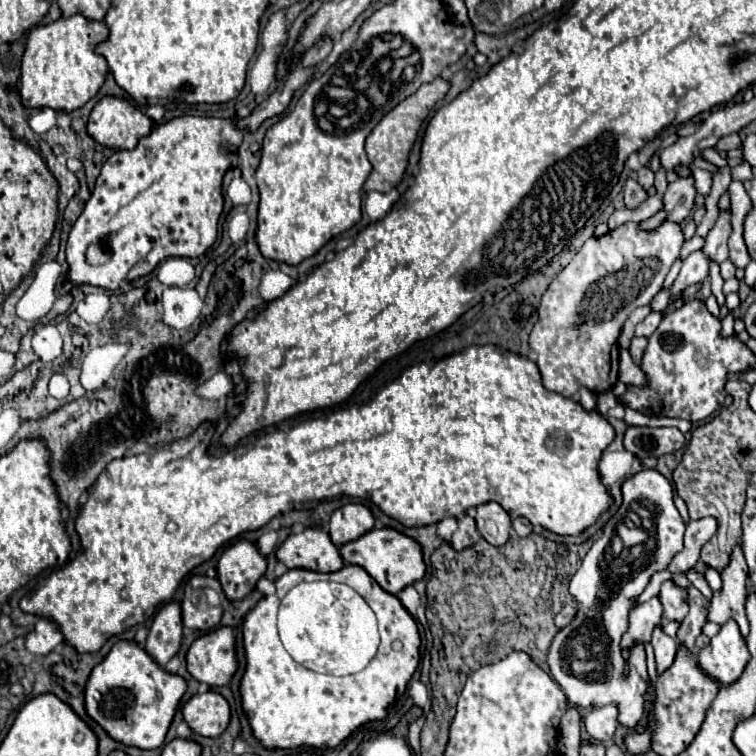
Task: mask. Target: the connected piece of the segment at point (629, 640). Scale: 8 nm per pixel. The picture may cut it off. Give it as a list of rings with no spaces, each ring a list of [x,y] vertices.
[[[657,597],[637,605],[629,613],[629,627],[627,627],[627,633],[623,635],[625,647],[621,647],[625,659],[631,655],[631,645],[635,645],[635,641],[643,641],[643,645],[651,641],[651,631],[655,625],[661,623],[661,617],[663,617],[663,607]]]

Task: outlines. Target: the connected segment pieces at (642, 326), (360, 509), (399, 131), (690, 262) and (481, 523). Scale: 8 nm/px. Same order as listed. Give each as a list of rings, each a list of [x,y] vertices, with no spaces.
[[[649,313],[649,315],[635,327],[635,335],[645,335],[645,337],[649,337],[649,335],[657,329],[657,325],[661,323],[661,319],[663,319],[661,313]]]
[[[347,503],[331,515],[331,541],[339,547],[375,527],[375,515],[361,503]]]
[[[437,77],[431,83],[423,83],[411,97],[401,101],[395,109],[391,109],[375,125],[375,129],[369,133],[369,137],[365,141],[365,151],[367,151],[367,157],[373,165],[373,171],[371,171],[371,175],[367,177],[367,181],[363,185],[365,193],[369,193],[369,191],[379,191],[379,193],[387,191],[389,193],[401,181],[401,177],[405,173],[405,167],[407,167],[409,151],[411,151],[411,147],[417,139],[417,131],[419,131],[421,123],[427,119],[429,111],[435,107],[435,103],[445,97],[447,89],[449,89],[449,83],[443,81],[441,77]]]
[[[693,251],[681,265],[679,277],[671,287],[671,299],[677,297],[685,287],[695,285],[699,281],[703,281],[709,275],[709,267],[707,267],[707,257],[703,255],[703,251]]]
[[[483,503],[475,509],[475,523],[479,533],[495,547],[507,543],[511,535],[511,519],[499,503]]]

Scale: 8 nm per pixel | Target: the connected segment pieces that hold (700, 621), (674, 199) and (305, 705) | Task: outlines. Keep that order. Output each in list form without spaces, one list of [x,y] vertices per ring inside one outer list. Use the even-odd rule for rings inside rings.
[[[683,573],[675,575],[673,581],[689,591],[689,605],[691,605],[691,609],[689,609],[687,617],[681,621],[681,627],[679,627],[679,631],[677,631],[677,641],[679,641],[681,645],[687,645],[687,649],[693,651],[693,649],[695,649],[695,637],[701,633],[701,629],[703,629],[703,625],[705,625],[707,603],[709,603],[709,601],[687,581],[687,577],[685,577]]]
[[[693,175],[677,177],[677,181],[669,183],[669,187],[665,191],[665,197],[663,197],[663,205],[665,207],[663,207],[663,211],[659,211],[655,217],[651,217],[645,223],[641,223],[641,227],[643,229],[653,229],[661,221],[683,223],[693,211],[695,197],[697,197],[697,191],[695,191]]]
[[[343,565],[339,571],[333,573],[321,573],[321,571],[311,571],[311,569],[289,569],[287,573],[283,573],[277,581],[277,597],[263,597],[245,617],[243,623],[243,645],[245,645],[245,655],[247,655],[247,669],[245,675],[241,679],[241,701],[243,701],[243,709],[249,717],[253,735],[269,749],[273,747],[281,747],[281,749],[295,749],[295,747],[317,747],[317,749],[333,749],[337,747],[343,739],[347,739],[357,727],[369,723],[369,721],[377,721],[377,719],[385,719],[387,717],[387,709],[389,705],[401,697],[405,693],[405,687],[409,683],[409,679],[413,677],[417,665],[419,665],[419,647],[421,647],[421,637],[417,631],[417,623],[415,619],[409,615],[409,611],[403,607],[403,603],[399,601],[397,595],[387,593],[363,567],[359,565]],[[317,579],[331,579],[331,581],[339,581],[339,583],[347,583],[349,587],[353,587],[375,611],[377,621],[379,621],[379,631],[383,635],[383,641],[379,645],[379,651],[375,655],[375,661],[371,661],[363,671],[355,673],[355,675],[347,675],[347,677],[333,677],[333,675],[321,675],[315,673],[311,669],[305,669],[303,665],[295,663],[291,659],[291,655],[283,649],[281,641],[279,641],[279,633],[277,633],[277,607],[279,601],[285,597],[285,593],[299,585],[301,581],[317,581]]]

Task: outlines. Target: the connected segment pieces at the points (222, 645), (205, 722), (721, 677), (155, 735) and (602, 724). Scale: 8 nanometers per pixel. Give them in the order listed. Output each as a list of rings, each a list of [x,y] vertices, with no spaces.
[[[217,627],[197,637],[187,653],[189,673],[211,687],[227,685],[239,667],[233,627]]]
[[[215,691],[199,693],[183,705],[183,719],[195,733],[219,737],[229,725],[231,707],[227,699]]]
[[[727,621],[707,647],[697,653],[697,663],[707,677],[719,681],[723,687],[737,681],[749,661],[745,639],[735,621]]]
[[[123,639],[115,643],[109,655],[93,669],[85,689],[85,707],[89,717],[93,717],[115,741],[139,749],[157,749],[165,741],[185,691],[187,681],[181,675],[155,665],[139,643]]]
[[[615,705],[595,707],[585,717],[587,733],[597,741],[609,741],[615,733],[617,725],[619,725],[619,709],[615,709]]]

